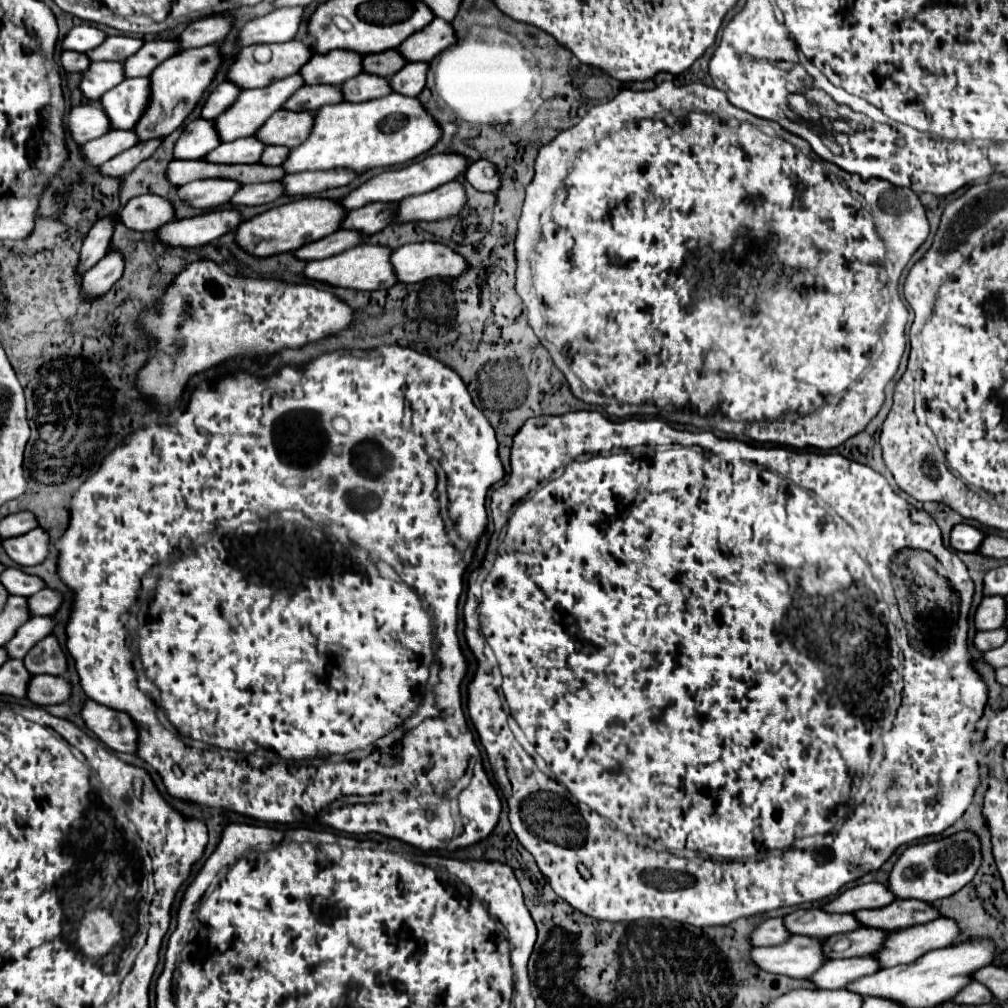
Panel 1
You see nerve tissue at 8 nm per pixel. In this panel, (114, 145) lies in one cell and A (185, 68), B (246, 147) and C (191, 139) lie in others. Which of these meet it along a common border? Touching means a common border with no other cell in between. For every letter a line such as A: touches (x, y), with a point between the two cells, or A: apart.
A: touches (136, 134)
B: apart
C: apart

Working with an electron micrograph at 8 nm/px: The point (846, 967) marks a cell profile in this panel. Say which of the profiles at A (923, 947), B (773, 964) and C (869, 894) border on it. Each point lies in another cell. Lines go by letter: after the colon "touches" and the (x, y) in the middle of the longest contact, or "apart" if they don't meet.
A: touches (876, 961)
B: touches (816, 970)
C: apart

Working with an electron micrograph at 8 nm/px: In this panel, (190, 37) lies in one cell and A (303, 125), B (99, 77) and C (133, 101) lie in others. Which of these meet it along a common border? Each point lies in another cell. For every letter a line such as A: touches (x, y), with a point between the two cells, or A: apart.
A: apart
B: apart
C: apart

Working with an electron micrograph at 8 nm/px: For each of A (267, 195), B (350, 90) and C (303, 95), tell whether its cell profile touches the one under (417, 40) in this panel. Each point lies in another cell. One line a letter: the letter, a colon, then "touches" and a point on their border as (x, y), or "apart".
A: apart
B: apart
C: apart

